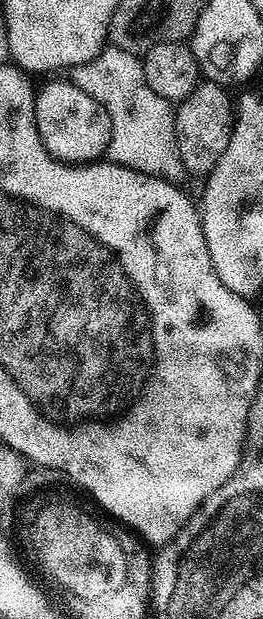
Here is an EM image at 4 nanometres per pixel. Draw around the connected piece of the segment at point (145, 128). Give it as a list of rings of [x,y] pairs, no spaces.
[[[107,46],[97,56],[96,61],[98,62],[96,102],[104,106],[112,122],[109,159],[115,164],[132,169],[133,172],[158,176],[170,184],[181,185],[182,179],[187,179],[188,173],[182,164],[176,142],[175,109],[171,101],[160,98],[160,94],[156,94],[152,86],[148,86],[148,78],[144,78],[139,57],[119,48]]]

